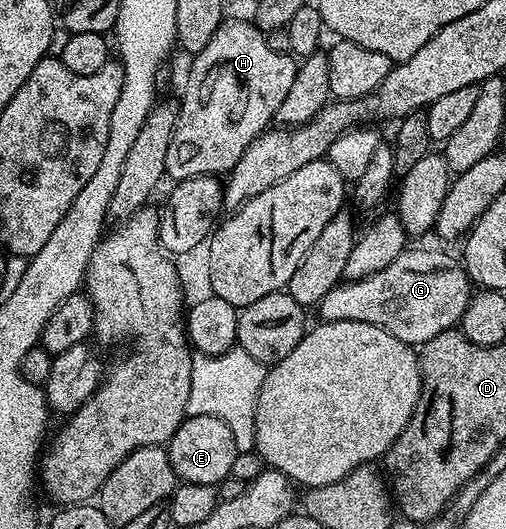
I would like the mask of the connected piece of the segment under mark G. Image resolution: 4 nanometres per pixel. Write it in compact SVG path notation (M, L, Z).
M405 248L394 264L374 276L357 282L341 281L320 301L319 317L326 322L374 324L413 348L434 340L444 330L453 329L474 293L468 275L440 250L412 249Z

